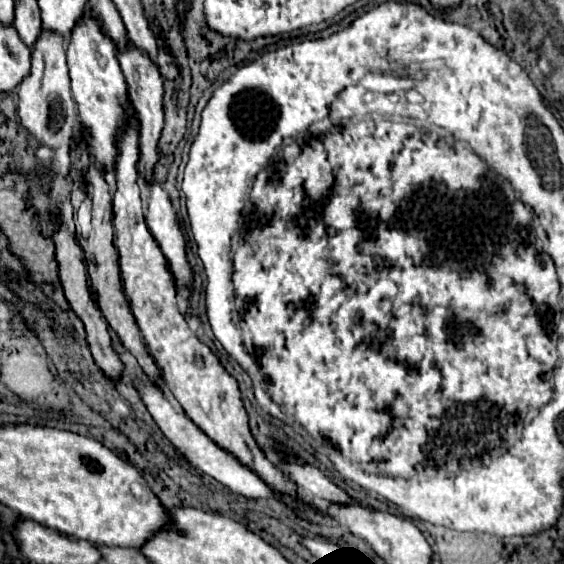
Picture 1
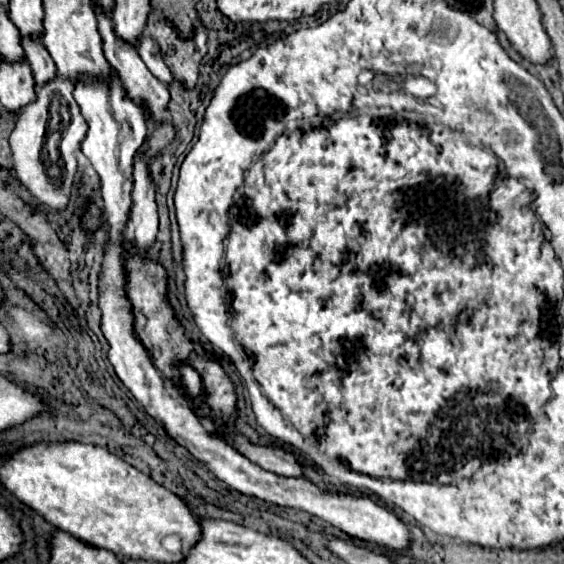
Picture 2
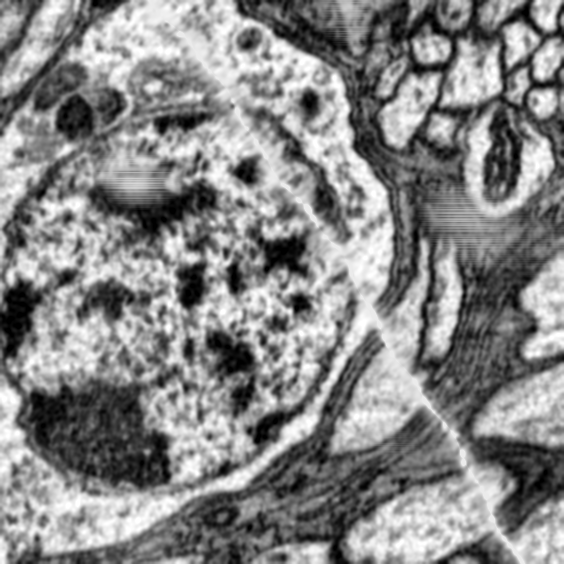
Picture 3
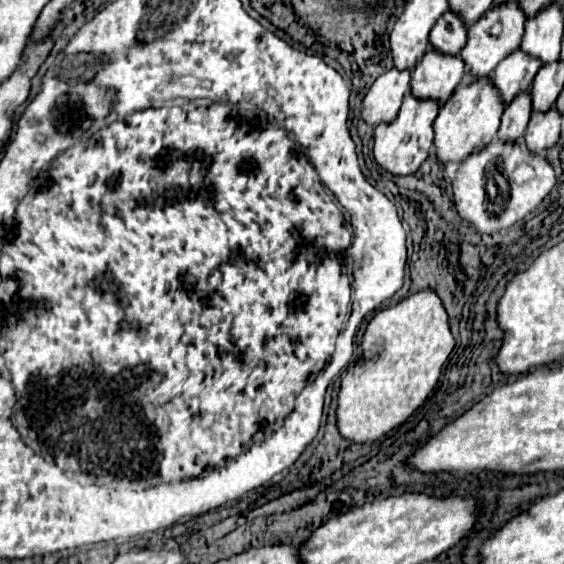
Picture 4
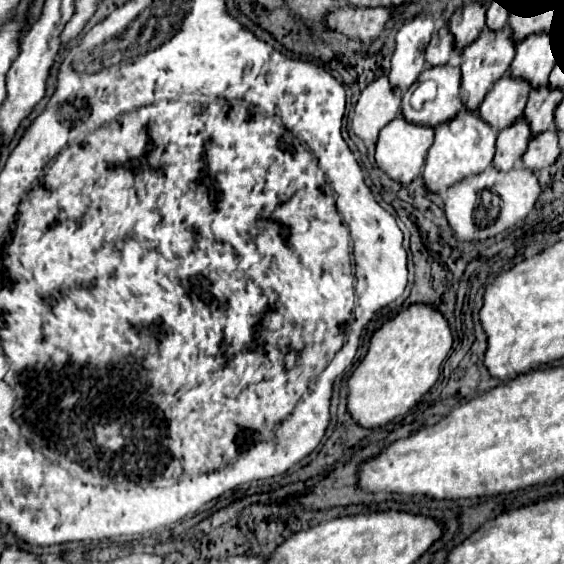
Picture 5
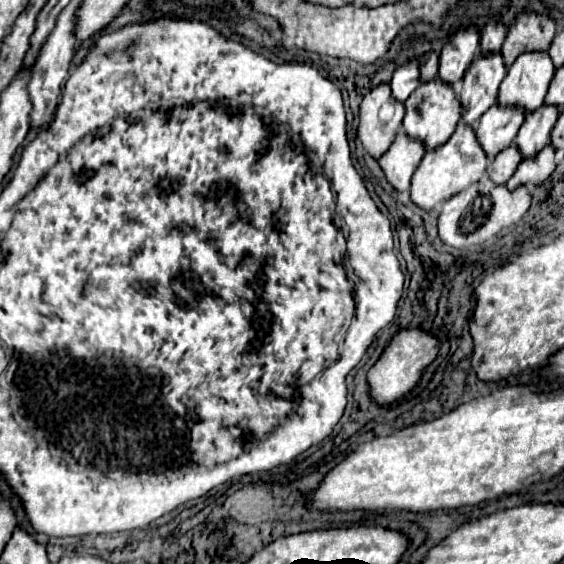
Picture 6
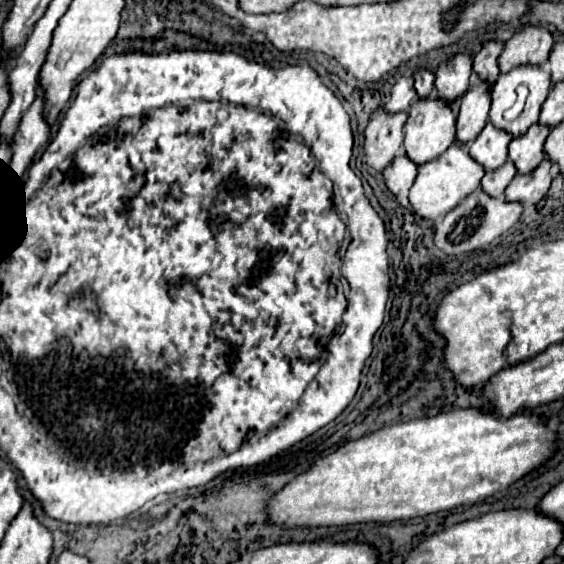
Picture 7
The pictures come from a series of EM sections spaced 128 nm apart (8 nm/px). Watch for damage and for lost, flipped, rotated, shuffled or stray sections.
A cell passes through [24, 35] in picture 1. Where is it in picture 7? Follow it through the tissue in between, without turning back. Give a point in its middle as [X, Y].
[495, 183]

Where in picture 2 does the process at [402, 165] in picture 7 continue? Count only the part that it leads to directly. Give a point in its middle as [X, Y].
[139, 85]

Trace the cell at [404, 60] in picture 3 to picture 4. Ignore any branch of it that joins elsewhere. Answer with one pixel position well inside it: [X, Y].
[382, 102]

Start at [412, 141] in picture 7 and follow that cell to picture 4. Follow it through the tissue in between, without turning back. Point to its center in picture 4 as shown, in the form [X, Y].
[436, 77]

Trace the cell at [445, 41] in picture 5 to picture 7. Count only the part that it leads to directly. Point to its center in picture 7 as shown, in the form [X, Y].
[425, 79]

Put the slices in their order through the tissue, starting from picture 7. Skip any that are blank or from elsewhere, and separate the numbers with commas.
7, 6, 5, 4, 3, 2, 1

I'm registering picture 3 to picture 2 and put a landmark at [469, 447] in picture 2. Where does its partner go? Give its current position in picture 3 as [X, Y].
[97, 451]

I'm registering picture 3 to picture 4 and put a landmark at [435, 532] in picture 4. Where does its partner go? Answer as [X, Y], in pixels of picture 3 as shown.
[438, 536]

